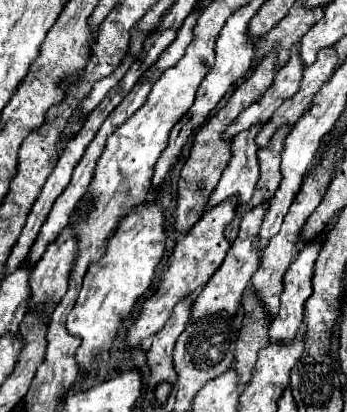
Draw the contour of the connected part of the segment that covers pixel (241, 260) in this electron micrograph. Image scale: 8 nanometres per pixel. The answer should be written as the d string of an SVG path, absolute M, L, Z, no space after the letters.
M263 201L263 205L255 205L255 209L249 209L243 215L241 227L239 227L239 235L237 239L231 243L231 249L223 261L223 265L215 271L215 275L209 279L209 283L201 289L201 293L195 297L193 303L193 311L191 311L191 319L201 319L207 317L211 313L217 311L227 311L229 315L235 315L241 307L241 299L243 299L243 291L247 289L251 277L255 275L255 271L259 269L261 263L261 249L259 249L259 225L263 221L263 215L269 209L269 201Z

